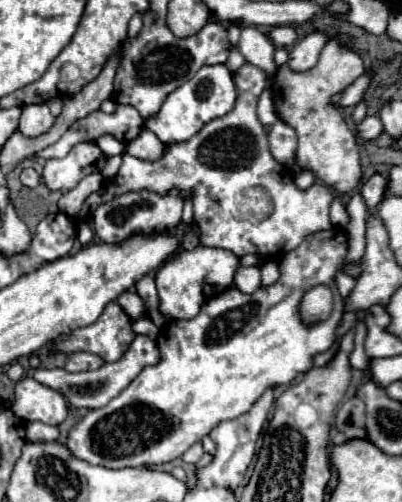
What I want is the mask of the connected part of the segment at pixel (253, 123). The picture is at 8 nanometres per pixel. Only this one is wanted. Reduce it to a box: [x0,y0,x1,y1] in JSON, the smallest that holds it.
[72,63,334,259]

